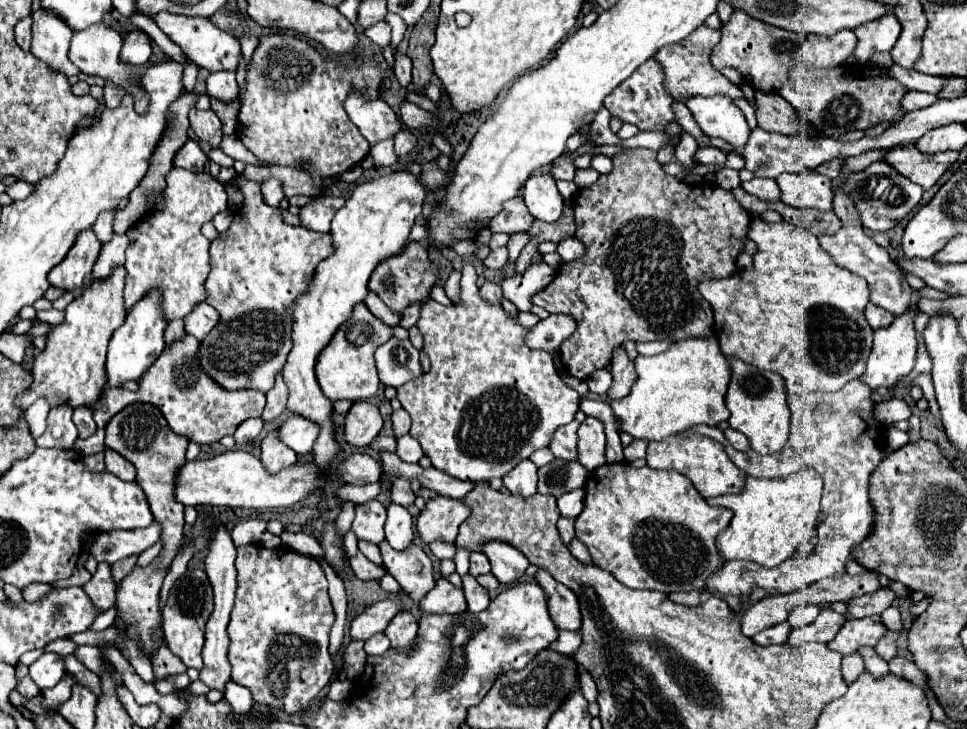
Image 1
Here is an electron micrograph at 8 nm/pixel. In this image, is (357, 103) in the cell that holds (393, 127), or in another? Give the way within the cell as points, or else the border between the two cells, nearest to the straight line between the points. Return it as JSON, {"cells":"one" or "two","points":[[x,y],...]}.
{"cells":"one","points":[[381,121],[366,114],[354,106]]}

